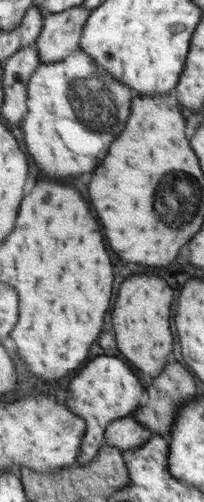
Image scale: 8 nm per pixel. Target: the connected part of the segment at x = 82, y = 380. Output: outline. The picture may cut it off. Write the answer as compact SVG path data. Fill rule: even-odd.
M100 355L86 363L86 367L70 381L66 393L66 401L71 411L82 416L86 423L90 423L90 431L86 432L86 443L82 444L82 464L88 464L90 460L97 457L105 445L105 429L113 419L128 416L128 413L140 407L142 399L142 385L138 377L132 373L132 369L120 361L118 357Z

